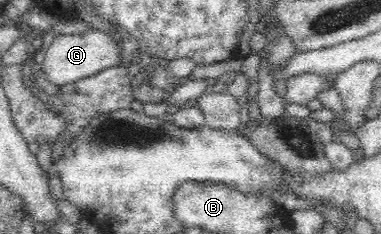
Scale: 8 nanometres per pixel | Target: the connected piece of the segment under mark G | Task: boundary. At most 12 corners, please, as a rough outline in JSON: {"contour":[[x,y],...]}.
{"contour":[[106,31],[58,35],[41,72],[57,87],[119,64]]}

